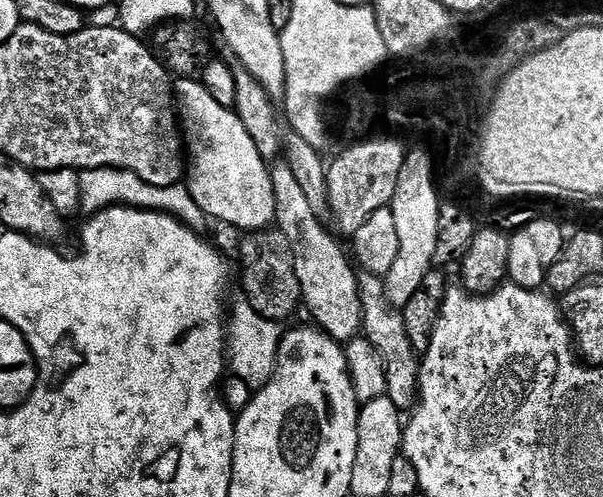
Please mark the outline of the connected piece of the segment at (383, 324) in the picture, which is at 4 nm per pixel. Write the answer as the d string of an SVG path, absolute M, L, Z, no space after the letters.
M362 273L358 276L358 288L362 294L362 326L364 337L380 352L386 365L386 394L398 406L399 411L410 413L418 402L418 372L420 355L415 351L404 329L401 310L388 301L386 285L381 275Z

